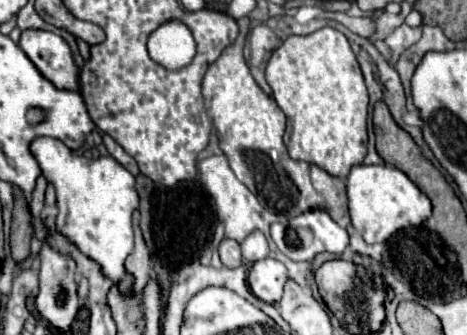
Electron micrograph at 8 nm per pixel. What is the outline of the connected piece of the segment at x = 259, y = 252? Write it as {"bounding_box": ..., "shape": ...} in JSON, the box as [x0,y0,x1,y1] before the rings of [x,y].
{"bounding_box":[242,231,268,263],"shape":[[[254,231],[250,233],[244,241],[242,241],[242,257],[246,263],[254,263],[258,259],[266,259],[268,257],[268,241],[264,237],[262,231]]]}

